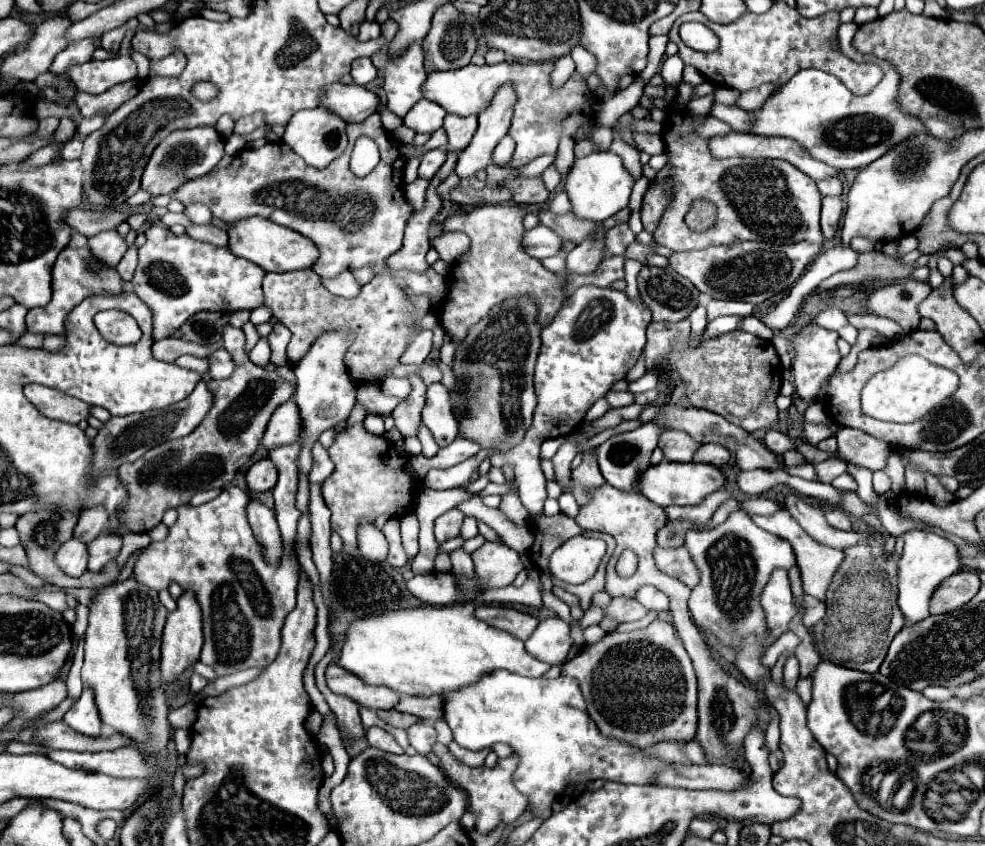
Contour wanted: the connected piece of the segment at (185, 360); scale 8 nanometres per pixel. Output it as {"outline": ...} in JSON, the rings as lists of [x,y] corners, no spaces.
{"outline":[[[184,355],[184,357],[178,357],[174,361],[178,367],[184,367],[184,369],[190,369],[190,371],[196,371],[200,375],[204,375],[208,371],[208,361],[206,359],[198,359],[198,357],[192,357],[192,355]]]}

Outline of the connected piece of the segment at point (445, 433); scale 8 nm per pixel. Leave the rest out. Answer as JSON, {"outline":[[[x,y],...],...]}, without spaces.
{"outline":[[[432,383],[428,387],[426,405],[422,409],[422,423],[432,431],[440,447],[450,445],[458,437],[458,419],[454,417],[450,395],[442,383]]]}

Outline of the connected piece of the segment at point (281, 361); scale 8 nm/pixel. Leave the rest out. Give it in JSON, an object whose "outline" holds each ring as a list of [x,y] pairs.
{"outline":[[[276,323],[274,325],[274,331],[268,335],[268,341],[270,341],[270,347],[274,351],[274,365],[288,365],[288,359],[286,359],[286,347],[290,343],[290,329],[282,323]]]}

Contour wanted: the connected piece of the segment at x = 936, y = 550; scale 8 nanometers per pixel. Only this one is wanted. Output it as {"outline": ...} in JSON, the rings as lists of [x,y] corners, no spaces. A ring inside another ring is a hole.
{"outline":[[[908,531],[902,535],[904,553],[898,561],[898,607],[908,625],[930,617],[930,599],[938,585],[960,569],[956,545],[928,531]]]}

